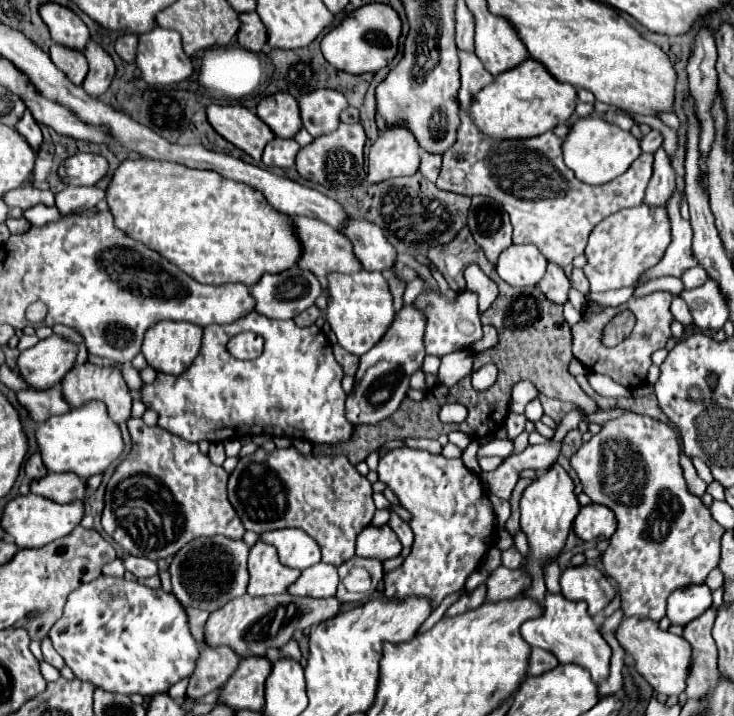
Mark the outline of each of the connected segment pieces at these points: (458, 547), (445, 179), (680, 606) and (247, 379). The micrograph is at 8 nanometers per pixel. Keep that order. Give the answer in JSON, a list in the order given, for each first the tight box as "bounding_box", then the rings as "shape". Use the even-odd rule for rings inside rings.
[{"bounding_box":[379,448,497,610],"shape":[[[395,448],[379,460],[379,480],[385,482],[401,506],[411,512],[415,542],[405,562],[383,576],[387,600],[409,596],[427,598],[435,610],[441,600],[459,592],[469,574],[479,568],[487,546],[485,540],[497,530],[497,516],[483,490],[481,480],[463,466],[459,458],[443,458],[413,448]]]},{"bounding_box":[435,50,653,268],"shape":[[[461,50],[459,58],[461,58],[461,88],[459,88],[461,126],[459,126],[459,132],[457,132],[457,142],[443,154],[441,174],[439,174],[435,184],[439,186],[439,190],[463,194],[463,196],[469,196],[469,198],[471,196],[489,196],[495,202],[503,204],[503,208],[511,216],[513,244],[535,244],[549,262],[555,262],[557,266],[567,268],[573,262],[575,256],[583,254],[591,230],[601,220],[605,220],[609,214],[615,214],[623,208],[639,206],[643,202],[645,188],[647,188],[647,182],[649,182],[651,172],[653,172],[653,156],[651,154],[641,154],[629,166],[627,174],[621,174],[619,178],[615,178],[615,180],[611,180],[603,186],[589,186],[589,184],[579,182],[575,178],[575,174],[571,174],[571,170],[567,170],[567,166],[563,164],[563,156],[561,156],[563,138],[555,136],[553,132],[547,132],[547,134],[541,134],[541,136],[535,136],[535,138],[527,138],[527,140],[491,140],[491,138],[483,138],[481,132],[477,130],[477,126],[473,124],[473,120],[469,118],[467,108],[469,108],[473,96],[483,86],[487,86],[493,80],[493,76],[483,68],[481,60],[475,54]]]},{"bounding_box":[667,584,711,624],"shape":[[[705,584],[675,590],[667,600],[667,616],[671,624],[689,624],[711,606],[711,590]]]},{"bounding_box":[141,312,353,446],"shape":[[[257,312],[231,322],[231,324],[211,324],[203,332],[203,346],[195,362],[179,376],[163,374],[157,370],[155,382],[141,386],[141,400],[145,408],[159,414],[157,426],[163,430],[185,438],[189,442],[225,442],[241,440],[251,436],[285,436],[307,440],[313,446],[337,446],[345,444],[353,434],[353,424],[345,418],[347,394],[341,388],[343,368],[333,358],[331,344],[321,328],[317,326],[297,326],[293,320],[269,320]],[[243,330],[251,330],[265,338],[265,350],[253,360],[237,360],[227,352],[227,342]]]}]

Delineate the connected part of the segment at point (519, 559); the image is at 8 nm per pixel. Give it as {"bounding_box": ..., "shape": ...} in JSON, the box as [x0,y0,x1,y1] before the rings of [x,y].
{"bounding_box":[501,546,523,568],"shape":[[[511,546],[509,550],[503,550],[501,552],[501,564],[505,566],[505,568],[519,568],[521,564],[523,564],[523,556],[517,552],[517,548],[515,546]]]}

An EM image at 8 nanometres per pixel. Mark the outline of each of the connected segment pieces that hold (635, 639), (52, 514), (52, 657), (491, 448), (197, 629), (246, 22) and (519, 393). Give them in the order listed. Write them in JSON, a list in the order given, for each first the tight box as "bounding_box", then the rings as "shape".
[{"bounding_box":[615,618,691,696],"shape":[[[623,618],[615,630],[615,638],[623,646],[625,654],[633,658],[635,670],[659,692],[667,696],[679,696],[685,690],[685,678],[691,666],[691,646],[681,636],[661,630],[657,622],[645,618]]]},{"bounding_box":[3,494,85,548],"shape":[[[27,494],[27,496],[17,496],[11,500],[5,510],[3,510],[3,528],[5,532],[15,540],[19,548],[39,548],[45,546],[57,538],[67,536],[83,518],[85,504],[83,502],[69,502],[69,504],[57,504],[53,500],[47,500],[43,496]]]},{"bounding_box":[41,638,65,670],"shape":[[[45,638],[45,640],[43,640],[43,644],[41,644],[41,650],[43,650],[43,660],[45,660],[47,664],[55,666],[57,670],[61,670],[61,668],[65,666],[63,658],[61,658],[61,656],[55,652],[55,648],[51,646],[51,640],[49,640],[49,638]]]},{"bounding_box":[477,440,513,458],"shape":[[[491,440],[489,444],[481,446],[479,448],[479,454],[477,456],[499,456],[499,458],[505,458],[509,456],[513,450],[513,440]]]},{"bounding_box":[185,608,209,644],"shape":[[[185,608],[185,612],[187,612],[187,620],[189,620],[189,630],[191,630],[195,642],[203,644],[203,628],[205,628],[209,612],[195,610],[195,608]]]},{"bounding_box":[239,12,267,52],"shape":[[[245,12],[241,18],[241,30],[239,30],[239,44],[251,52],[261,52],[261,48],[267,44],[267,28],[261,22],[257,12]]]},{"bounding_box":[511,382,539,414],"shape":[[[517,382],[513,386],[513,396],[511,396],[511,410],[517,414],[523,414],[525,406],[535,400],[539,396],[539,392],[535,390],[535,386],[531,382]]]}]

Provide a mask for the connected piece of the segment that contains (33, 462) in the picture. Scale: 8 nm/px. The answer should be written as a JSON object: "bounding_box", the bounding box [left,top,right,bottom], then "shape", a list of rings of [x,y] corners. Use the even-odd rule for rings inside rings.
{"bounding_box":[25,452,47,480],"shape":[[[37,452],[29,454],[29,458],[25,462],[25,474],[29,480],[35,480],[35,478],[41,478],[43,474],[47,474],[47,468],[43,466],[43,460]]]}

